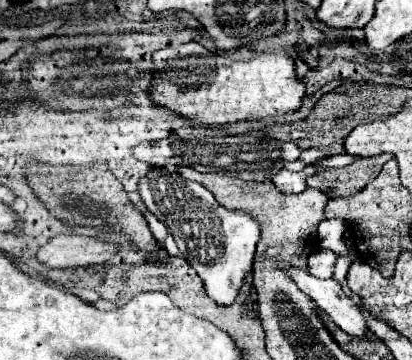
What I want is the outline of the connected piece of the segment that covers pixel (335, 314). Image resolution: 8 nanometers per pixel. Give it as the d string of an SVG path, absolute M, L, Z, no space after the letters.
M284 267L284 271L294 279L294 283L324 311L330 319L348 335L364 337L368 333L368 323L362 315L358 303L344 295L342 287L334 279L316 279L302 269Z

